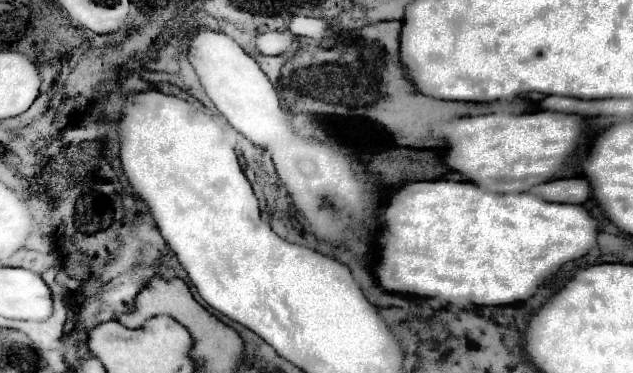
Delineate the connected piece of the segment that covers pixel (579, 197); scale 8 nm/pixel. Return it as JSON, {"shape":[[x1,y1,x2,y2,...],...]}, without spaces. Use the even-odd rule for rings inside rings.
{"shape":[[564,178,538,184,530,188,528,194,558,204,582,204,590,198,590,188,584,178]]}

